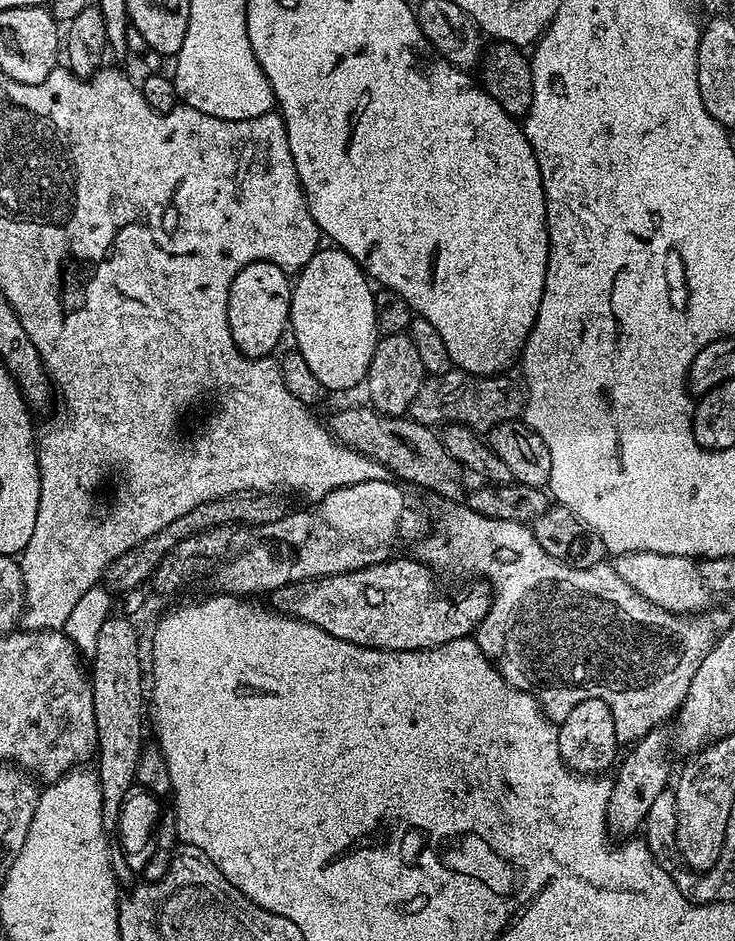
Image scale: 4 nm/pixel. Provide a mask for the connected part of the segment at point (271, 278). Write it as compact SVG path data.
M250 262L236 275L228 295L230 334L244 356L272 356L290 328L293 281L279 264Z

